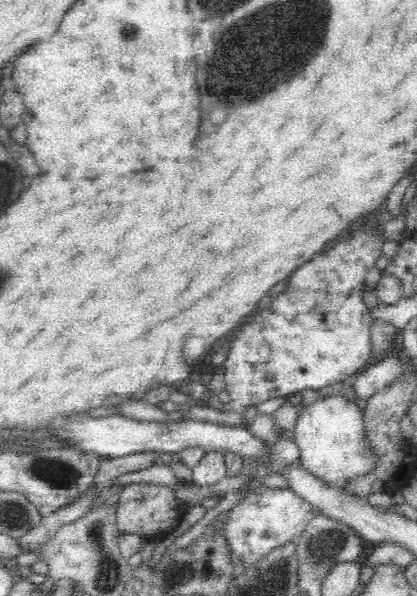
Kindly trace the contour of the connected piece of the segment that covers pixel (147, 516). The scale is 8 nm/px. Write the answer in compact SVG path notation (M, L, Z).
M136 482L127 485L120 493L117 525L121 534L131 533L141 537L156 535L163 529L170 530L175 525L175 519L181 519L183 511L188 507L185 500L177 497L172 485Z

